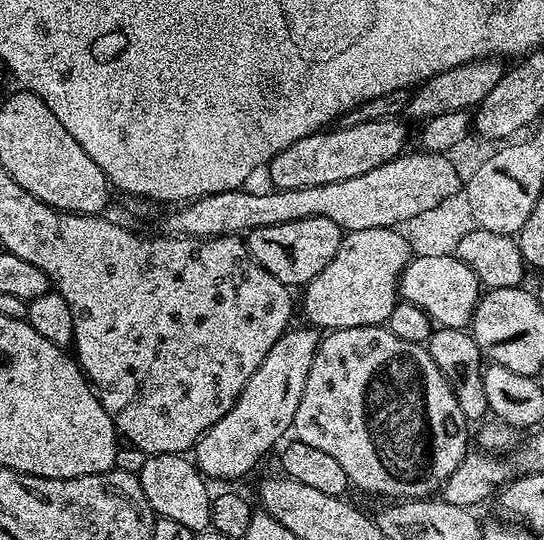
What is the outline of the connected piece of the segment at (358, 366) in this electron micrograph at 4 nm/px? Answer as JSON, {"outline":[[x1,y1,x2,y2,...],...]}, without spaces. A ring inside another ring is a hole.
{"outline":[[368,325,367,327,347,327,346,329,335,329,326,332,321,338,321,347,318,349,315,359,311,363,311,371,307,375,307,387,303,387,303,399,299,399,299,411,295,411,295,419,293,420,292,432,295,434,296,440,307,443,310,447,316,447,318,451,324,451,325,454,334,457,338,463,343,467,343,471,347,471,349,476,350,486,356,487,357,485,361,489,366,489,369,493,382,493,383,496,389,497,387,499,412,499,412,498,432,498,434,494,440,490,451,474,455,471,461,463,463,463,465,457,470,452,471,446,469,446,469,429,471,429,470,422,465,420,465,412,463,407,459,405,459,399,455,395,453,390,453,384,445,378,443,371,439,369,435,363,435,359,431,359,428,348,425,345,416,345,415,343,407,343,407,339,399,339,399,335,395,335,385,325]]}

